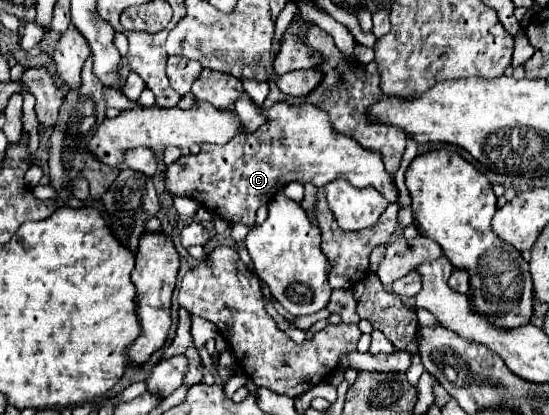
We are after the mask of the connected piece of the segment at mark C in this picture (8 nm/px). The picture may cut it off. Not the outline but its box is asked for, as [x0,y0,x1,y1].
[166,103,398,225]

